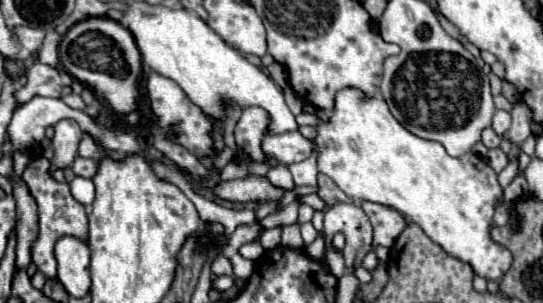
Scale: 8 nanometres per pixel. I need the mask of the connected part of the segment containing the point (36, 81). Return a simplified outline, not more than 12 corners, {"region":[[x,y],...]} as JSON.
{"region":[[33,64],[27,86],[17,90],[17,102],[33,96],[61,98],[71,86],[61,66]]}

